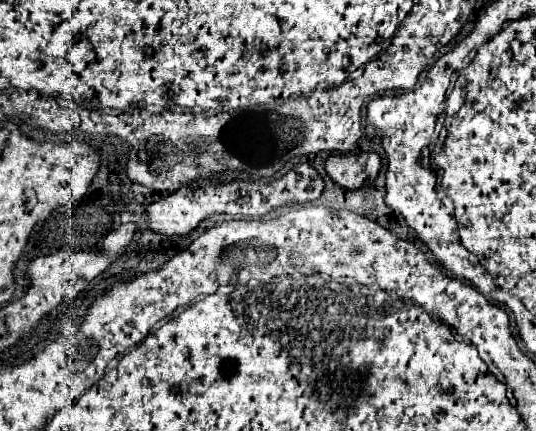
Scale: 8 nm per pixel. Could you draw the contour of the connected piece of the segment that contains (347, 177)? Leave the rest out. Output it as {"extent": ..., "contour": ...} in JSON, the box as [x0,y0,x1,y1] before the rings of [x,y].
{"extent":[325,152,381,190],"contour":[[[363,152],[363,156],[337,154],[327,158],[325,170],[333,178],[333,182],[337,182],[341,188],[357,190],[365,182],[377,178],[381,170],[381,156],[375,152]]]}

